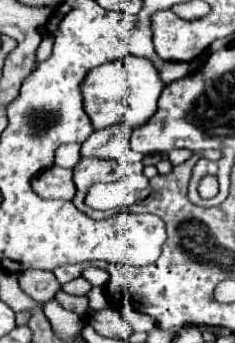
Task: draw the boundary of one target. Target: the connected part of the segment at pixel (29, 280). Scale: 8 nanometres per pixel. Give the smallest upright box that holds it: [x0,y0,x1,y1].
[19,270,61,304]

